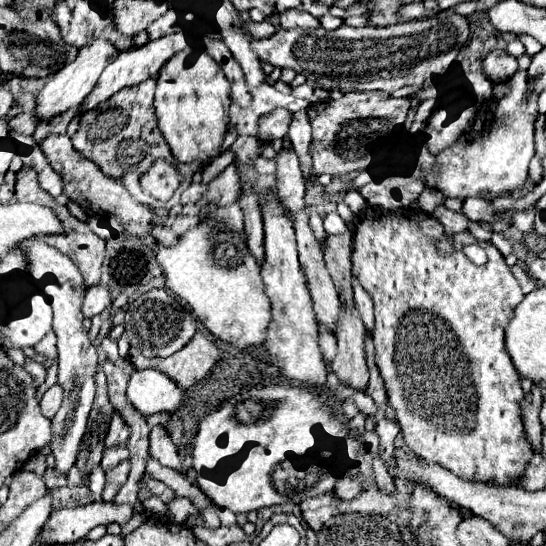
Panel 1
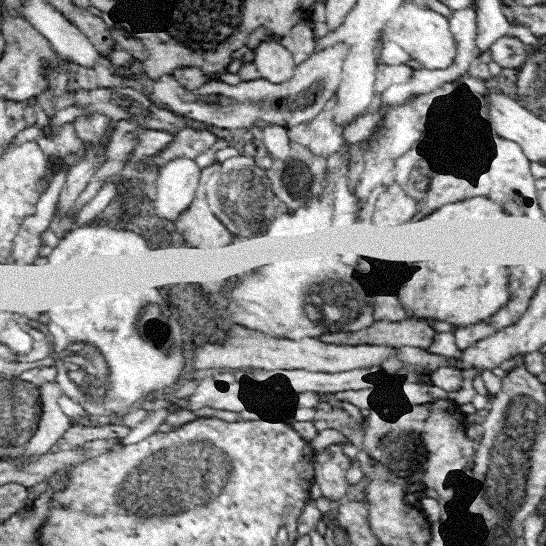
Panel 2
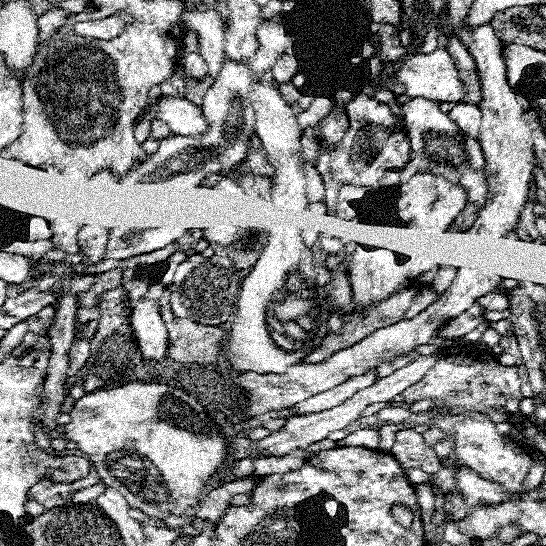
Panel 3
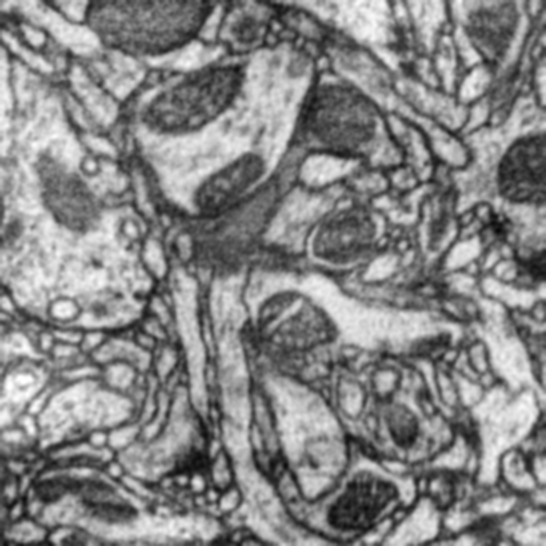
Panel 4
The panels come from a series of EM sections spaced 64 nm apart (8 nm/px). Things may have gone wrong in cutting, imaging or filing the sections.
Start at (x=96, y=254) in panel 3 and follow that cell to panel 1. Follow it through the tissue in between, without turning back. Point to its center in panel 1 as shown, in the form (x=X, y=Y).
(x=50, y=403)

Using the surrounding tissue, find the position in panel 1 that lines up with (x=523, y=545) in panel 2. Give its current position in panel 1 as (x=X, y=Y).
(x=454, y=18)

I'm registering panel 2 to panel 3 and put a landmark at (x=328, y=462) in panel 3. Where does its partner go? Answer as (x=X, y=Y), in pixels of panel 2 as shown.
(x=261, y=432)

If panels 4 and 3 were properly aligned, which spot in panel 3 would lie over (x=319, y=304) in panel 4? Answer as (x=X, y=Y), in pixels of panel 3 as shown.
(x=270, y=283)

